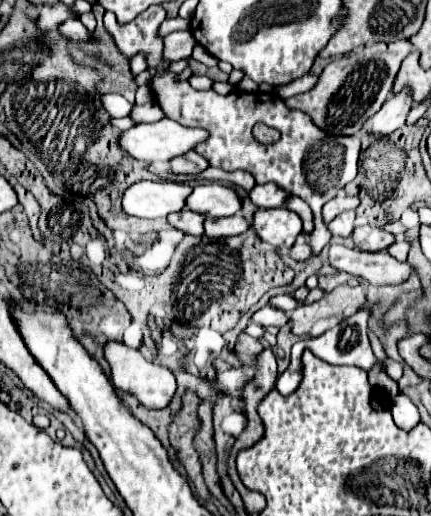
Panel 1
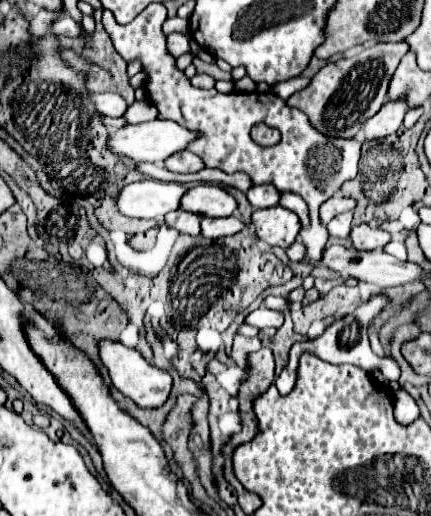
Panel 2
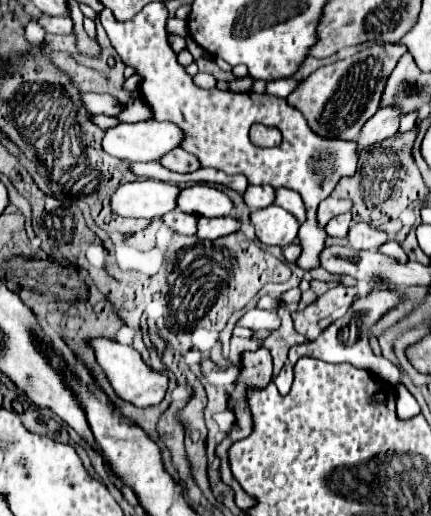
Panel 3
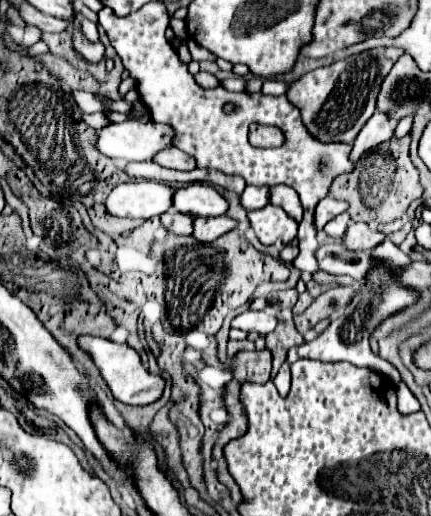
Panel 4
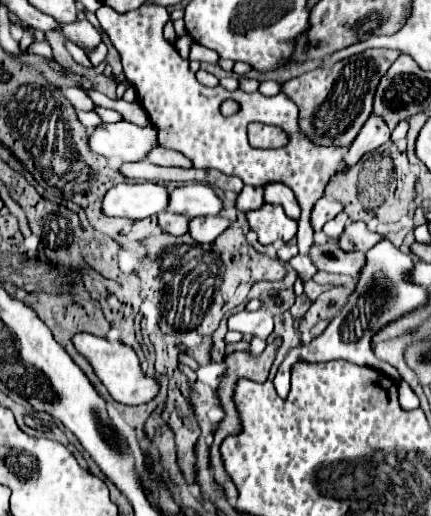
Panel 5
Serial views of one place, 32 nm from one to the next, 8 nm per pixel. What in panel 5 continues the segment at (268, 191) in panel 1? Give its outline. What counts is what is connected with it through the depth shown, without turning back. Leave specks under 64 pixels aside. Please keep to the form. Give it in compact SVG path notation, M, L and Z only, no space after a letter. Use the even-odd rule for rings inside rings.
M244 186L244 190L238 194L236 206L244 212L248 210L256 210L264 204L264 188L256 188L256 186Z

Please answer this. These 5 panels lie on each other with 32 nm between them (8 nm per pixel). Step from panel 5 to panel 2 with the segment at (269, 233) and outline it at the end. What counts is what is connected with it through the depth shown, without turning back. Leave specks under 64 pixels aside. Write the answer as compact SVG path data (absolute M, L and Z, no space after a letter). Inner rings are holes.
M282 206L256 210L252 214L252 224L260 240L268 242L270 246L280 246L280 248L288 248L296 240L302 228L298 216Z

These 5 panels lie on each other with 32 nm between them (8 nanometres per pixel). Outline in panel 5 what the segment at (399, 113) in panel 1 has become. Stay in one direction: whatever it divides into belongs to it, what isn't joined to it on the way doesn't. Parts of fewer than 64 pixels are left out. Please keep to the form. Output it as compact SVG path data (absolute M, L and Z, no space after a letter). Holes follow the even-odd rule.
M370 116L368 122L362 126L360 134L356 136L356 140L352 142L352 146L348 148L344 160L346 164L350 164L350 168L366 154L376 150L378 146L386 144L390 140L392 128L388 124L384 124L384 120L380 120L380 116Z

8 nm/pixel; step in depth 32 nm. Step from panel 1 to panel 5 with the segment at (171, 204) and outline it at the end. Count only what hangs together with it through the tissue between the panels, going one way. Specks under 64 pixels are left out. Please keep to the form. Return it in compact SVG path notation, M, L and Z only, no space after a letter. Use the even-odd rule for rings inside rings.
M156 182L116 184L104 196L102 212L108 216L122 216L142 220L162 212L168 206L168 190Z

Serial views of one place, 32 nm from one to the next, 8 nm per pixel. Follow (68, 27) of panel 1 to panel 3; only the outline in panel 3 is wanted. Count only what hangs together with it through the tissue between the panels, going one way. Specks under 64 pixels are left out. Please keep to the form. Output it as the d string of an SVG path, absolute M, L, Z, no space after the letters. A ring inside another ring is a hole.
M44 16L40 24L50 34L74 34L74 22L70 16Z

